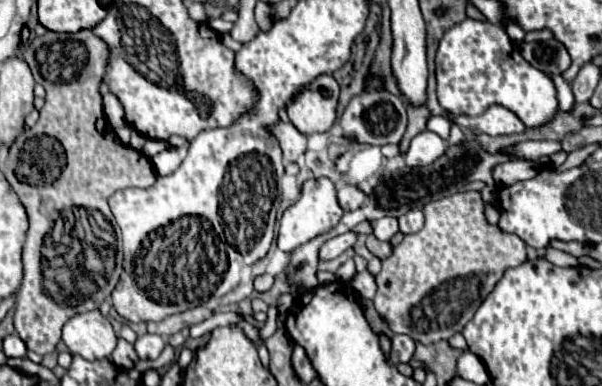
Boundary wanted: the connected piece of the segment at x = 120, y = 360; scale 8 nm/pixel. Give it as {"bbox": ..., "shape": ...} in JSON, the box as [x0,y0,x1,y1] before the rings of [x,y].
{"bbox":[111,338,139,370],"shape":[[[119,338],[119,344],[117,344],[115,352],[111,354],[111,362],[115,362],[115,366],[119,366],[121,370],[131,370],[131,368],[135,368],[135,362],[139,362],[139,356],[135,354],[133,344]]]}

